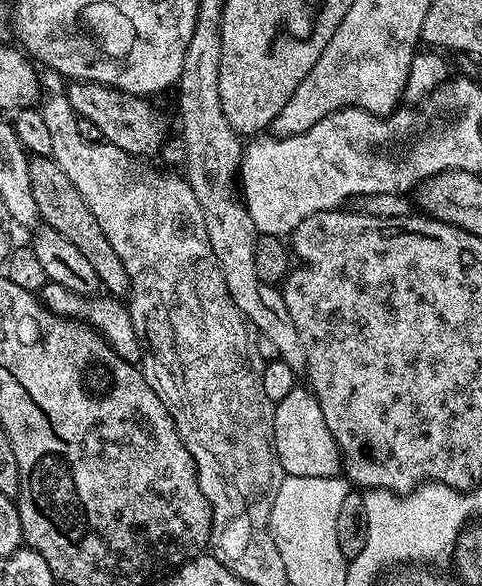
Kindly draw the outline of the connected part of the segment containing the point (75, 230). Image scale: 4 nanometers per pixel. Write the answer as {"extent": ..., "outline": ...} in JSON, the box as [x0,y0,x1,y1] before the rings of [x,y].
{"extent":[29,157,129,296],"outline":[[[30,157],[29,171],[31,172],[31,192],[35,195],[35,204],[40,221],[51,227],[59,236],[71,240],[79,252],[83,252],[84,258],[95,268],[95,276],[99,276],[102,287],[110,295],[125,296],[129,293],[129,277],[127,270],[123,268],[123,260],[115,253],[115,248],[103,236],[103,228],[99,228],[99,220],[91,216],[91,208],[79,196],[79,188],[67,180],[63,168],[53,163],[52,157]]]}

